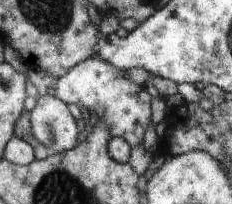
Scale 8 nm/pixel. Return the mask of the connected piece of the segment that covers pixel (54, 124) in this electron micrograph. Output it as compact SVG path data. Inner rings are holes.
M48 94L39 96L35 108L30 112L33 134L47 148L49 156L69 151L69 148L73 148L77 144L79 130L77 130L77 124L67 105L63 104L62 99L57 100L56 96Z

